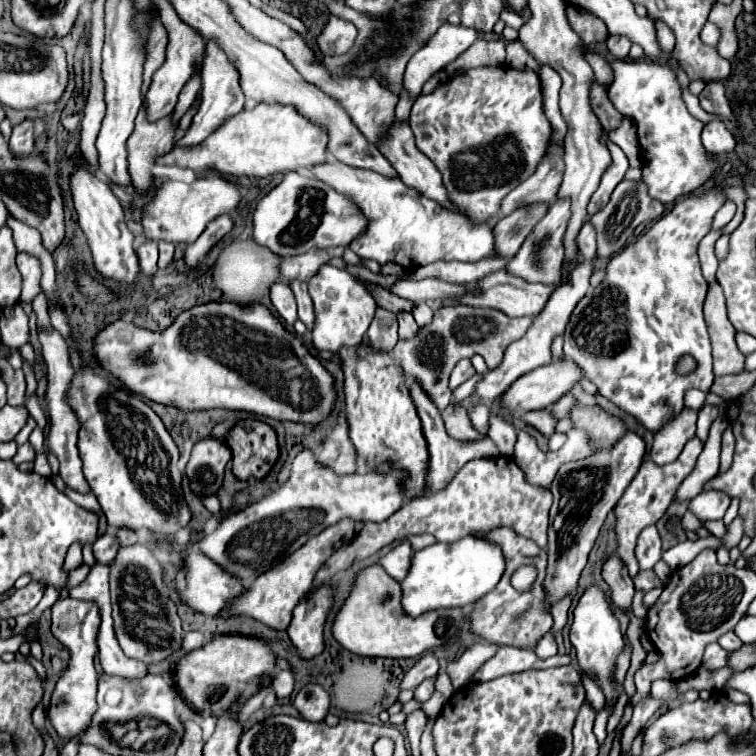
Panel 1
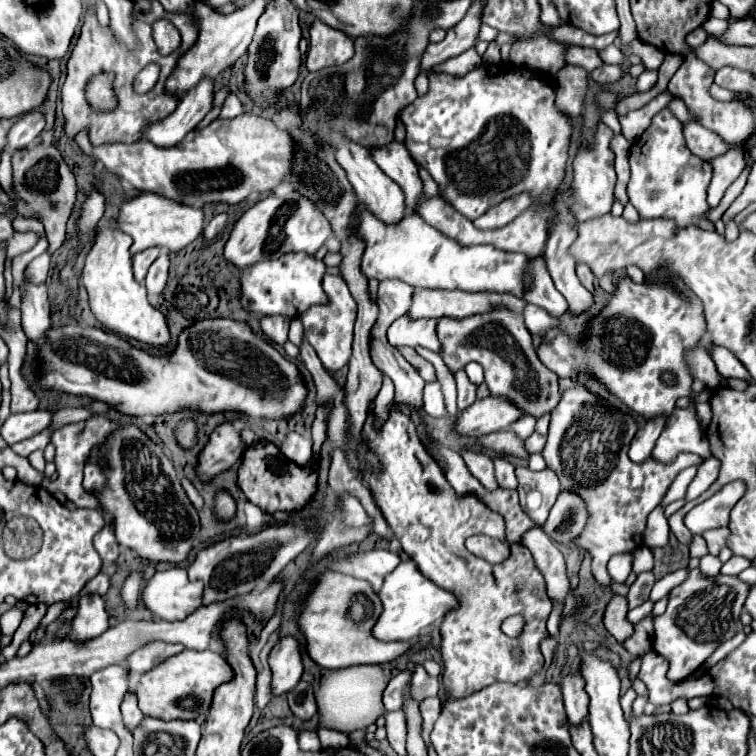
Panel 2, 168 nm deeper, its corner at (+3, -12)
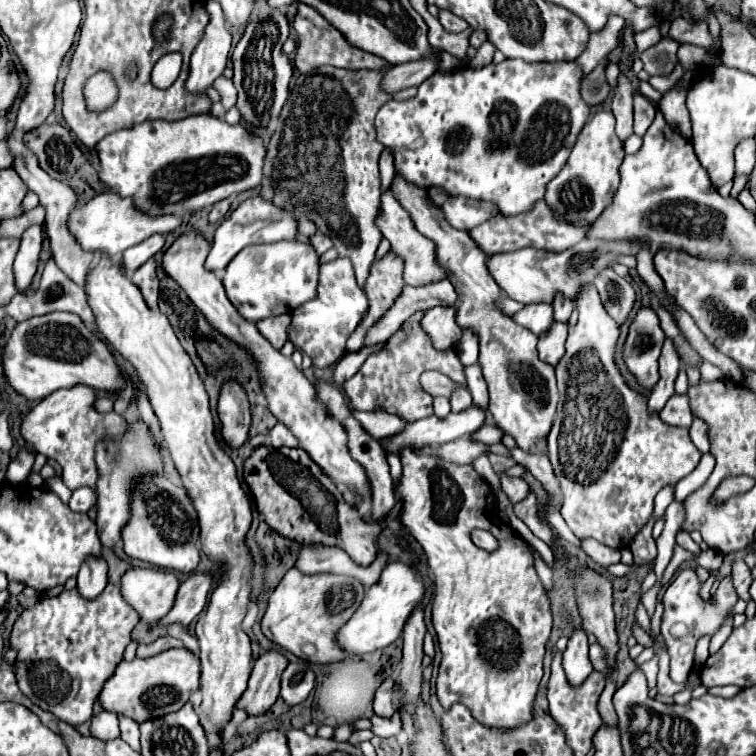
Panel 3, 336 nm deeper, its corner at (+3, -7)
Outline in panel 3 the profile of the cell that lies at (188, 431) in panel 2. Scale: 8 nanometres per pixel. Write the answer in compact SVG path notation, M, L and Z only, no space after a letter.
M102 255L100 263L88 273L86 293L96 315L100 335L114 351L132 363L138 381L146 389L152 409L160 421L164 443L180 473L184 491L190 495L198 513L202 551L212 563L224 565L222 581L212 591L208 607L196 623L202 661L202 725L206 735L220 733L230 721L242 691L246 691L252 671L250 639L240 627L248 611L250 575L254 569L254 557L246 545L246 533L252 523L252 503L236 475L236 465L216 439L208 393L192 359L180 347L168 317L160 311L152 311L144 303L140 289L126 277L122 263L112 261L108 255Z

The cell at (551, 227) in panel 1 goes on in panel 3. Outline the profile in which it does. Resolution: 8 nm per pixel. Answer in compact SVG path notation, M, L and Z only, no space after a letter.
M556 295L552 307L554 307L554 319L556 321L562 321L562 323L568 323L570 313L574 309L574 303L572 301L566 301L562 295Z

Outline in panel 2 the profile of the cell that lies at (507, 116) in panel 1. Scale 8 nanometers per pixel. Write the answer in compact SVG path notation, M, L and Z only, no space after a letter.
M484 64L460 78L448 74L430 74L428 78L428 94L418 96L398 116L406 126L404 146L432 174L440 196L448 204L466 218L476 220L494 204L520 192L530 192L534 200L542 194L554 196L550 190L562 184L572 128L568 116L554 106L554 88L544 84L538 72L514 64Z

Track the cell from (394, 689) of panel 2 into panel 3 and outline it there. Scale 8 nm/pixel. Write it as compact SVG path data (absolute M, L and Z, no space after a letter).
M388 677L376 689L376 695L374 695L374 713L380 717L386 717L386 719L390 719L396 711L394 703L392 703L392 687L394 687L394 681L392 681L392 677Z

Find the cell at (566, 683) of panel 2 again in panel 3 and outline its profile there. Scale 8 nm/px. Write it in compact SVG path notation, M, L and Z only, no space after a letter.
M574 625L570 639L568 639L568 647L564 651L562 667L572 685L580 685L586 679L586 675L590 675L594 671L592 663L588 659L588 637L582 627Z

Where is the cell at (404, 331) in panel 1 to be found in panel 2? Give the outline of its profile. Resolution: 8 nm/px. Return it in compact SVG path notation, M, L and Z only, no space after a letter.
M400 348L400 352L402 352L402 356L422 374L422 378L424 378L426 382L432 382L432 380L436 378L434 366L432 366L428 360L424 360L414 348Z

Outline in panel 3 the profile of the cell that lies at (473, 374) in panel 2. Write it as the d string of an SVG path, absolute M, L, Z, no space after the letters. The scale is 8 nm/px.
M462 331L462 339L458 343L458 355L464 365L474 365L478 361L478 337L472 331Z

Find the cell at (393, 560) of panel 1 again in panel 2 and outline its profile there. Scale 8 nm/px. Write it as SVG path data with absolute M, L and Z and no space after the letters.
M370 550L358 552L356 556L340 558L330 564L332 570L344 572L348 576L368 580L372 588L378 592L382 588L382 580L400 564L400 556L392 554L390 550Z

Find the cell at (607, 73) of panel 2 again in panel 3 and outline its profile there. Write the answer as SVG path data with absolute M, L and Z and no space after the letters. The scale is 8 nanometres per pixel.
M596 65L594 71L590 71L584 79L582 79L582 85L580 85L580 95L582 99L586 101L588 107L594 107L594 105L600 105L608 93L610 93L610 87L606 83L606 69Z

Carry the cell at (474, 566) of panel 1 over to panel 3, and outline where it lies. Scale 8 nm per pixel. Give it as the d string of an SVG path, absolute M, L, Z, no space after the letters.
M400 561L388 563L382 569L380 579L370 589L366 589L366 595L358 605L358 609L354 611L354 615L346 621L346 625L338 629L338 635L336 635L338 647L350 657L388 647L402 635L402 627L406 619L410 617L414 607L424 599L424 591L426 591L424 583L418 579L412 567Z

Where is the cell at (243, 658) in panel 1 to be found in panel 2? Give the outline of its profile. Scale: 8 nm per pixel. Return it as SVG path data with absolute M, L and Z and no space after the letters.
M184 650L174 658L168 658L158 668L152 668L142 676L142 682L134 688L138 696L140 710L148 716L156 716L162 720L204 720L206 712L210 712L210 704L214 692L220 684L234 678L234 670L226 664L226 658L212 650Z

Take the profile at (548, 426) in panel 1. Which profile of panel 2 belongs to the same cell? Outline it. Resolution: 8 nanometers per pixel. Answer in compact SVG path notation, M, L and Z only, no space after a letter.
M502 430L502 432L492 432L484 438L478 440L482 448L492 450L496 454L510 454L516 458L528 458L528 450L524 448L524 440L518 438L512 430Z

